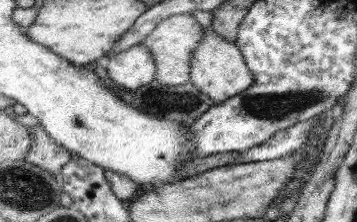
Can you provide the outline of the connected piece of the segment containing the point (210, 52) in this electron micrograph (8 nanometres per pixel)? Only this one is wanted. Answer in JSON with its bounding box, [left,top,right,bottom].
[191,32,254,103]

